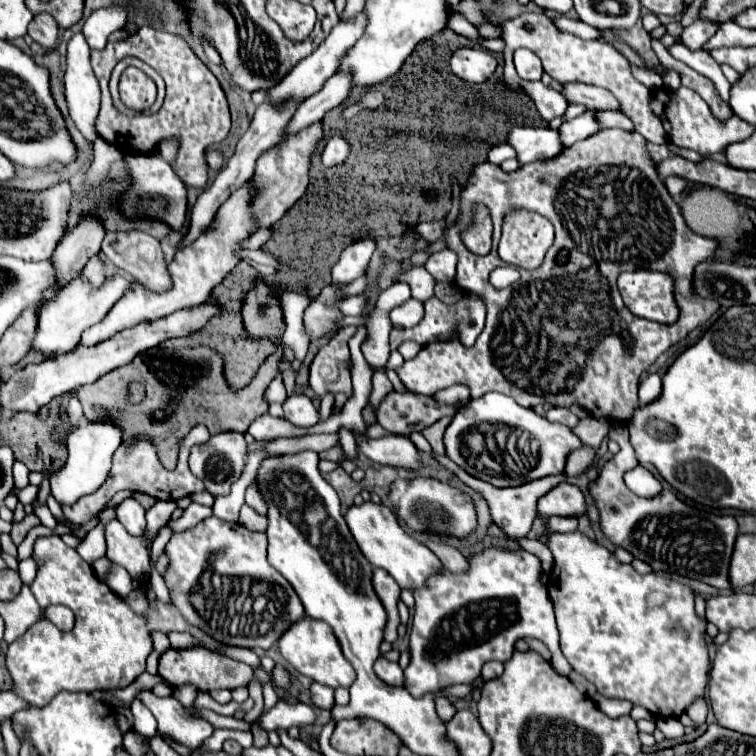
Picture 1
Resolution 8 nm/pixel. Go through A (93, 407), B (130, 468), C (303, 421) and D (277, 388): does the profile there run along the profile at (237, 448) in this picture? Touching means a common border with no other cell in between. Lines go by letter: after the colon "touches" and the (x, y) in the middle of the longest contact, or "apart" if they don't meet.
A: touches (228, 431)
B: touches (188, 462)
C: apart
D: apart

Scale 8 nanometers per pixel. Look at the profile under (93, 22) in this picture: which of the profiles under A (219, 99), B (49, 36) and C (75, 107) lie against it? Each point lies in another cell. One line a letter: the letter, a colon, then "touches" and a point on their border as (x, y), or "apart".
A: touches (100, 49)
B: apart
C: touches (85, 40)

